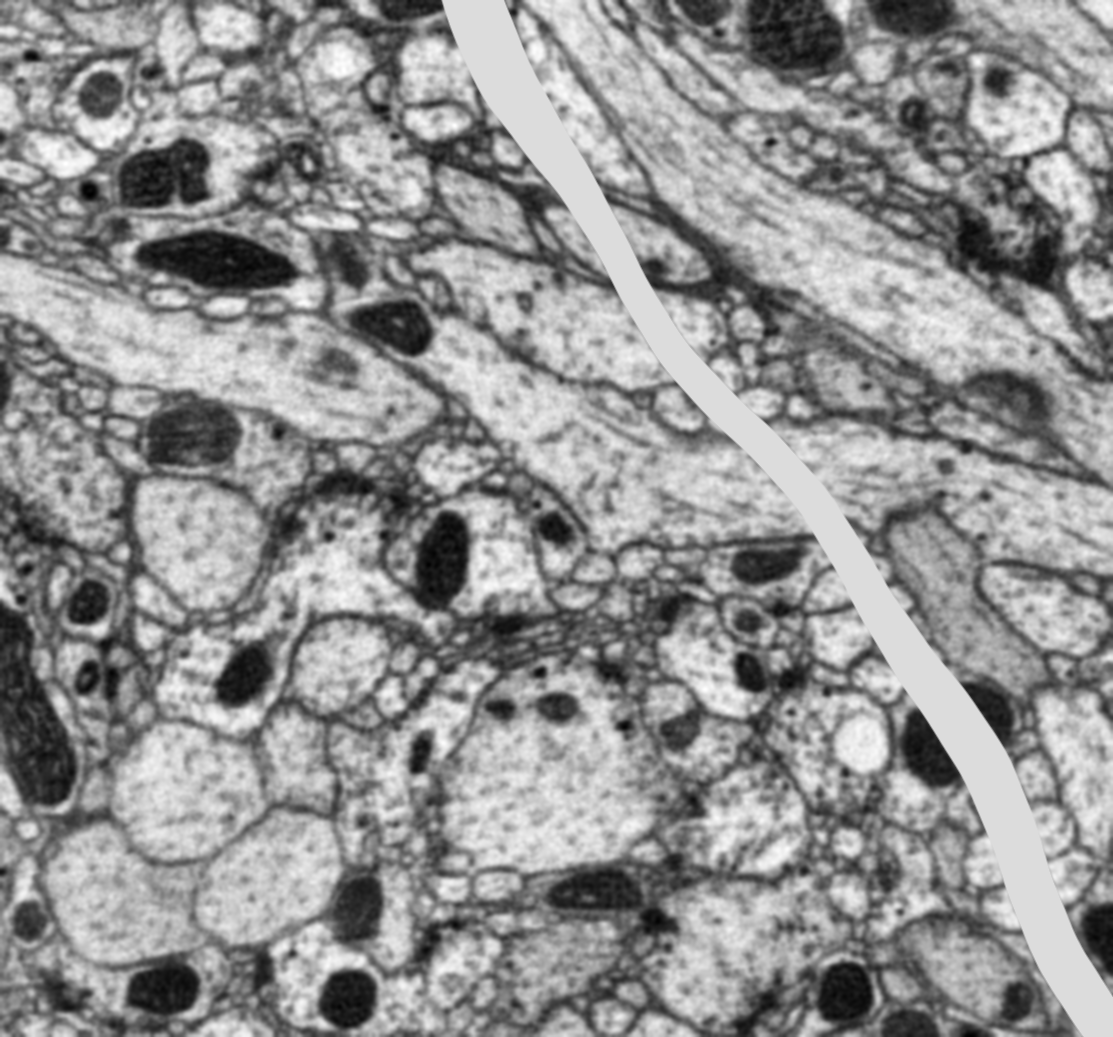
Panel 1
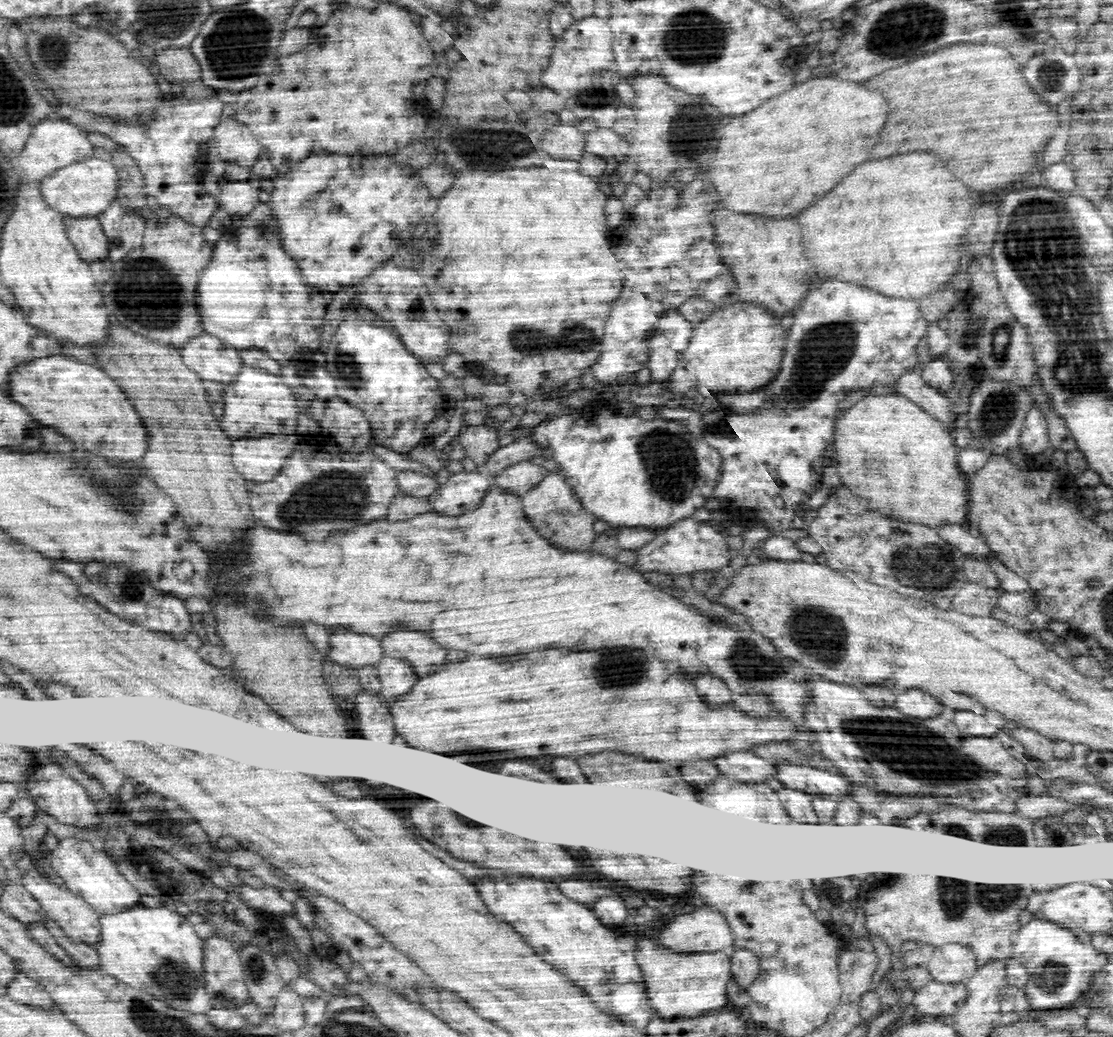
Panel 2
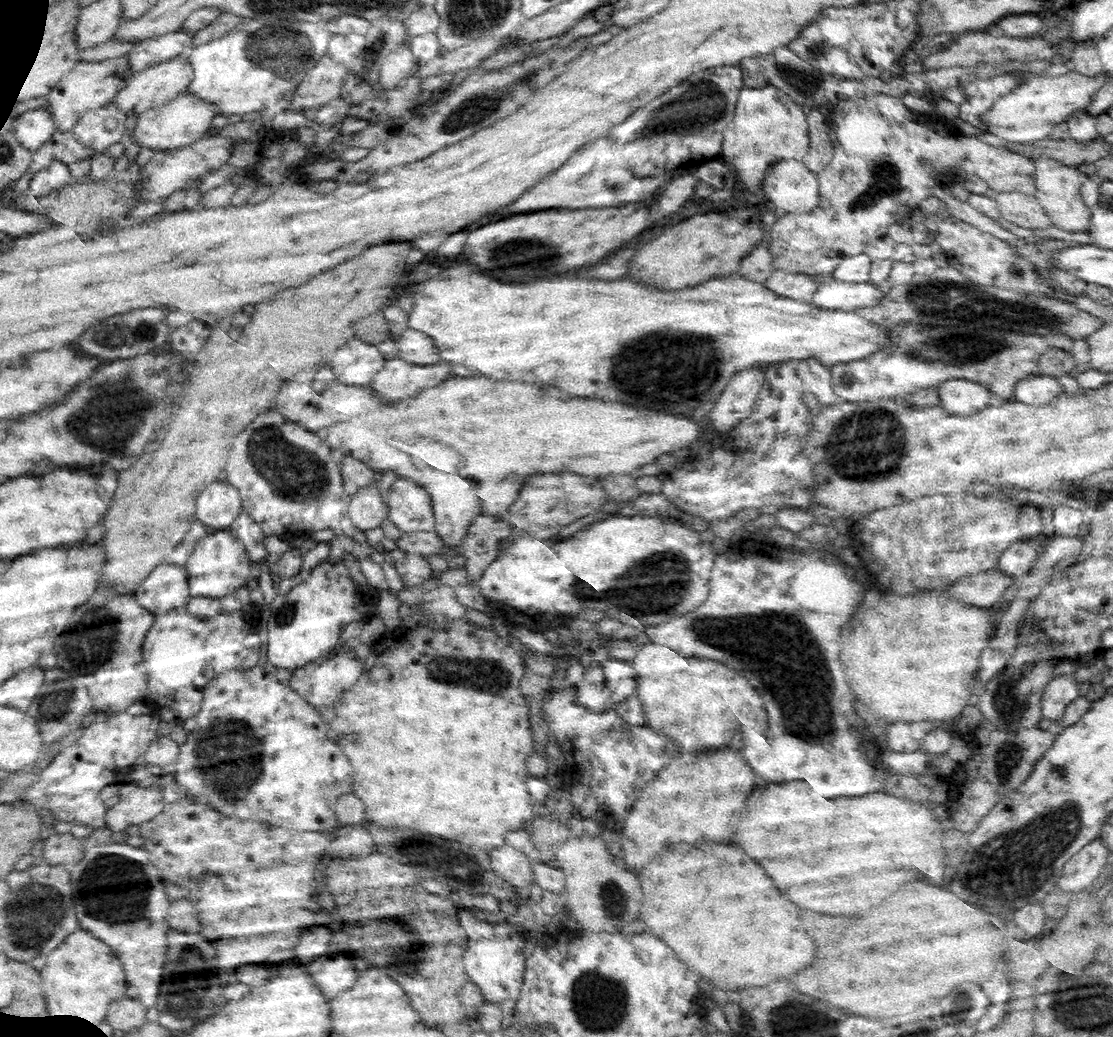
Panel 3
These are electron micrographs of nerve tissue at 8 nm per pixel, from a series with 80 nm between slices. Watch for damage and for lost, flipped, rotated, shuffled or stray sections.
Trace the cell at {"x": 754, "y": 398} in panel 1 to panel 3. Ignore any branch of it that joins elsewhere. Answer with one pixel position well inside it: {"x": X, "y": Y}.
{"x": 355, "y": 362}

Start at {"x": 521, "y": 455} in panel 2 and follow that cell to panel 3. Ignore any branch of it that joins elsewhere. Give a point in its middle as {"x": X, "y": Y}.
{"x": 427, "y": 543}

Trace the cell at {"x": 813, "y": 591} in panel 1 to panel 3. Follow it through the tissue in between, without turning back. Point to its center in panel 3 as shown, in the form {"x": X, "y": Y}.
{"x": 217, "y": 505}

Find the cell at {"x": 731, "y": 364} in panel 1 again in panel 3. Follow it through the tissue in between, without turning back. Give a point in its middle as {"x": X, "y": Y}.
{"x": 413, "y": 347}

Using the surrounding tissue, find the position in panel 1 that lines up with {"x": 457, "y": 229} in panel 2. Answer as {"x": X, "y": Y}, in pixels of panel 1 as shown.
{"x": 631, "y": 811}

